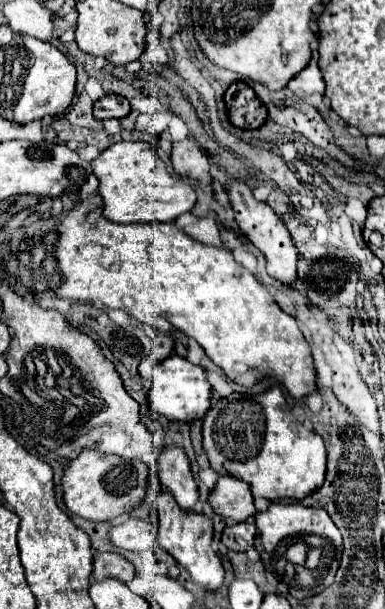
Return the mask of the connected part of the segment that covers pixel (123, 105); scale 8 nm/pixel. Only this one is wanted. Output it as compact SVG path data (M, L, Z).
M106 94L94 104L94 118L106 120L106 118L124 118L130 114L130 102L124 96L118 94Z

